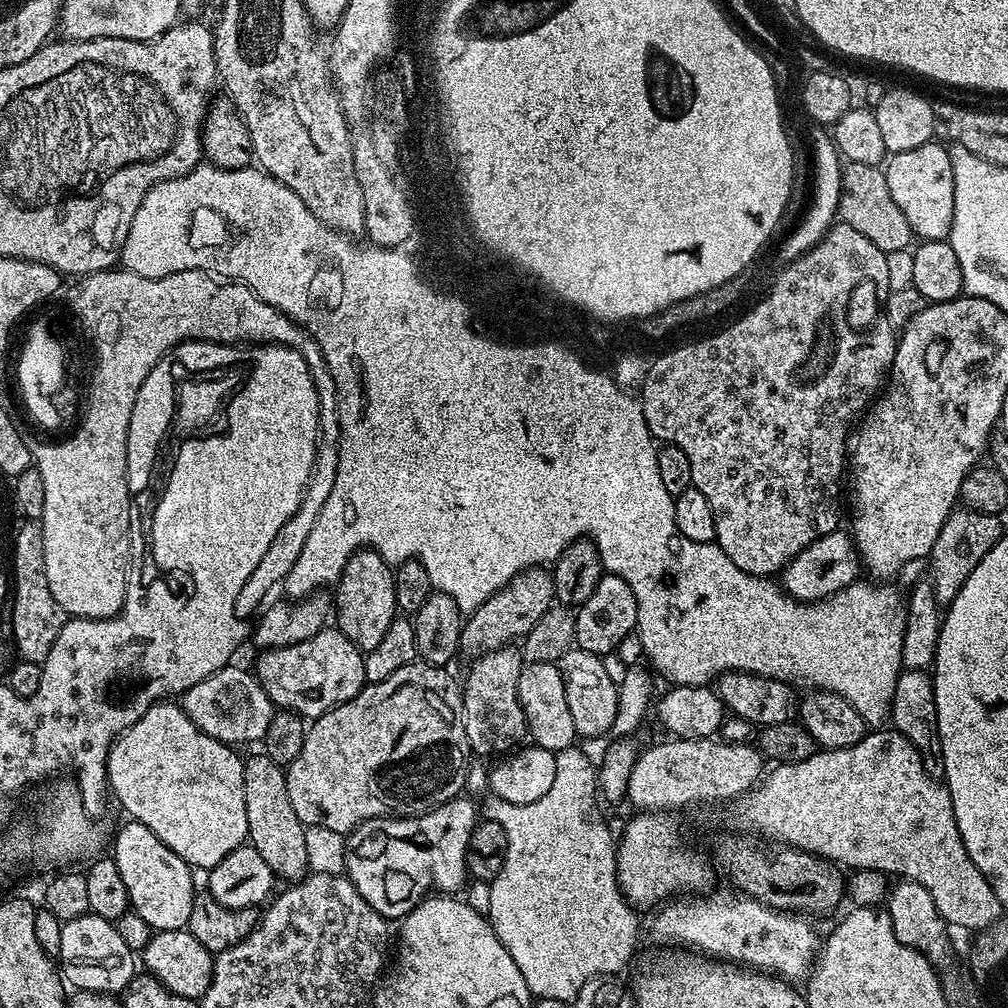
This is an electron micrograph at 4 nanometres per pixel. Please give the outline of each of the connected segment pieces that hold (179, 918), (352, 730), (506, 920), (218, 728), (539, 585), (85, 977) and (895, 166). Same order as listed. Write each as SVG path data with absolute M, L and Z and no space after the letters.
M129 819L114 832L116 853L114 859L118 874L122 874L122 883L126 885L126 894L131 911L143 918L152 929L158 932L187 929L190 918L190 906L194 895L192 888L193 869L174 850L170 850L146 826Z
M423 662L407 664L402 666L402 670L394 670L394 674L390 674L390 678L382 678L382 682L365 683L364 689L354 698L350 698L350 702L331 708L326 714L315 717L307 725L302 742L302 754L298 754L298 758L294 758L294 762L287 765L286 768L286 794L290 794L290 806L294 806L294 814L298 814L298 818L305 826L325 828L326 830L347 834L353 828L366 823L367 820L386 820L397 816L419 816L420 813L428 812L431 808L445 804L448 800L455 800L465 791L464 779L468 776L470 749L466 738L466 730L462 726L464 698L461 685L458 680L456 684L455 678L448 671L447 667Z
M573 746L563 748L556 753L556 765L558 774L554 774L554 782L550 785L550 790L538 798L538 802L526 802L525 804L505 804L503 802L493 803L491 815L506 830L506 858L502 862L502 870L498 870L496 877L490 881L492 888L488 892L488 909L486 915L496 937L506 946L510 958L514 958L514 966L522 970L522 978L526 986L532 991L533 997L542 1000L567 1000L575 1001L576 995L596 976L606 976L609 974L620 974L620 971L632 960L632 955L636 952L636 935L640 932L640 920L637 909L633 908L620 893L620 884L616 880L616 848L614 847L614 832L607 828L600 820L591 820L588 812L596 808L598 801L598 789L596 787L597 765L592 764L584 754L583 747Z
M229 666L210 674L198 686L190 686L190 690L182 693L184 713L210 738L229 746L241 746L251 740L263 741L266 730L272 721L274 705L272 699L262 690L255 675L244 668Z
M533 566L519 572L514 578L510 578L503 588L499 588L481 608L474 609L463 621L459 655L465 656L468 662L475 662L488 652L519 641L530 630L534 630L538 618L542 618L542 614L546 614L548 609L553 607L555 600L552 573L547 567Z
M89 914L82 918L63 921L58 931L60 933L58 968L63 979L73 989L120 994L138 975L137 957L130 950L130 946L122 942L113 921Z
M936 143L895 153L883 169L886 186L890 186L890 198L894 198L898 210L906 214L906 222L910 222L913 233L921 241L945 239L954 218L954 174L948 148Z

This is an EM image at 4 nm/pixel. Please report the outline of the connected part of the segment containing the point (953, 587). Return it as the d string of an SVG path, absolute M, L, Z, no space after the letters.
M963 506L957 507L946 518L930 557L930 581L940 606L952 603L958 590L962 590L962 582L970 578L970 570L974 570L974 566L978 566L978 562L982 562L982 558L986 558L988 551L1000 541L1001 536L1005 535L1006 528L1000 525L1000 519L999 515L991 512L975 512L972 508Z

